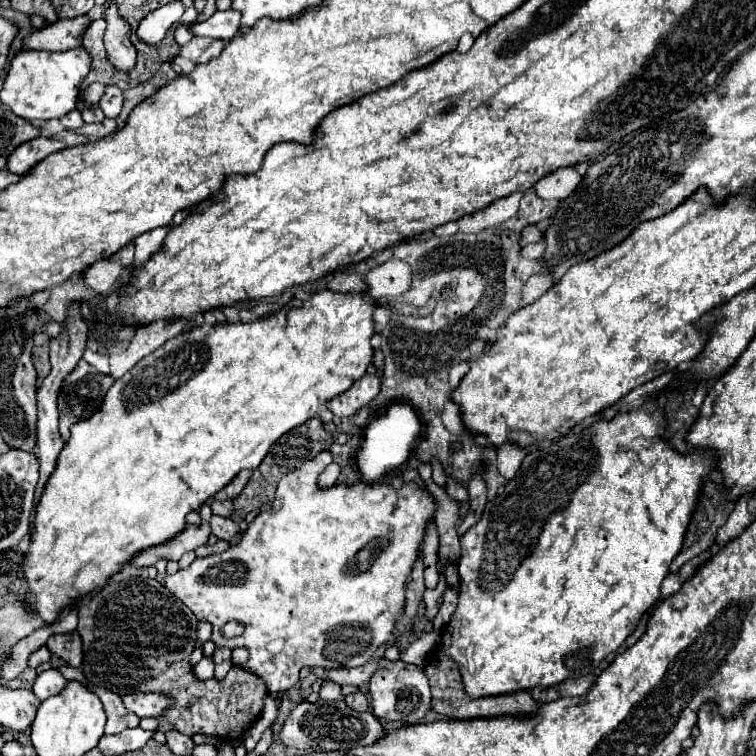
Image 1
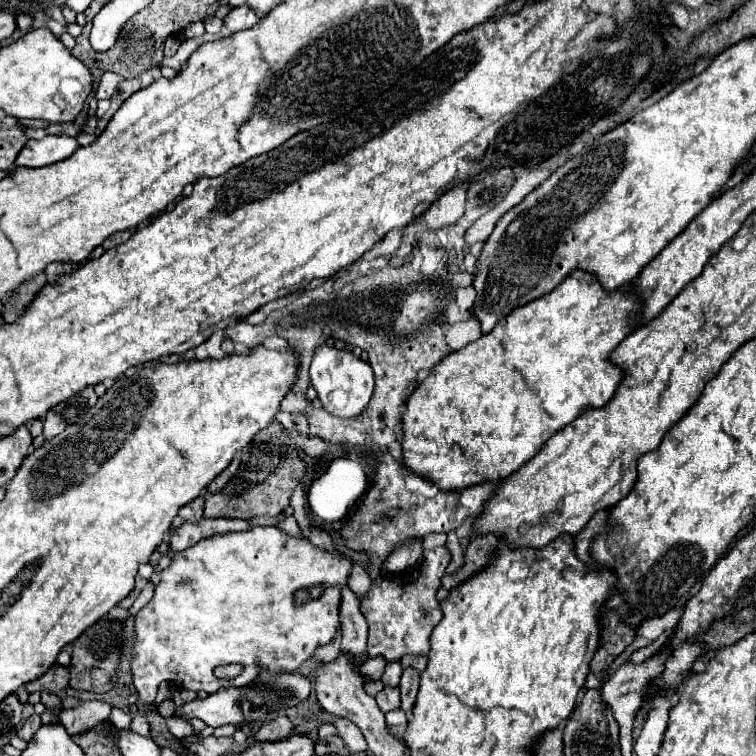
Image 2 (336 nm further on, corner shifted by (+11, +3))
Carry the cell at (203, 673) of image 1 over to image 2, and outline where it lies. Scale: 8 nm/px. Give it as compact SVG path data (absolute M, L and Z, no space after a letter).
M134 714L134 718L132 718L132 730L134 732L138 732L138 734L144 734L144 736L150 736L150 724L148 724L148 720L146 720L146 716L144 714Z

